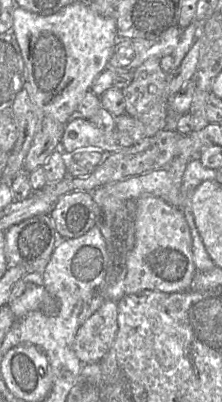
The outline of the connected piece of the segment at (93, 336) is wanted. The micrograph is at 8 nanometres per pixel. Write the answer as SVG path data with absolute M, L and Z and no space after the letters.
M106 299L78 329L73 350L83 364L99 363L112 346L118 330L117 303Z

